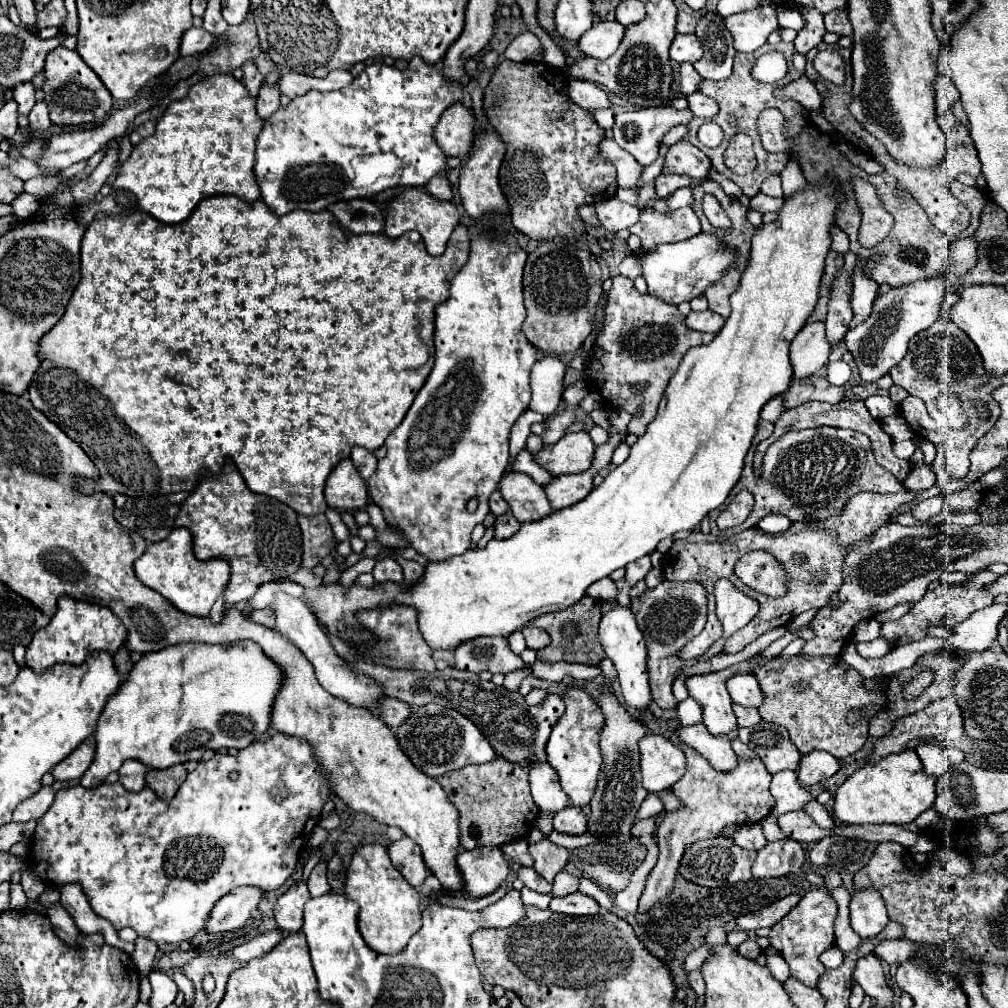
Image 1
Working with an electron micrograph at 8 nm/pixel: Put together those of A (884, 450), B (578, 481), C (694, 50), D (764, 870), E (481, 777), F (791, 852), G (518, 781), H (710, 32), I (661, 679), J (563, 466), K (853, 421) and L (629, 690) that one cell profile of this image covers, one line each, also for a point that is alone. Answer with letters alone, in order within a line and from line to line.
A K
B
C
D F
E G
H
I
J
L

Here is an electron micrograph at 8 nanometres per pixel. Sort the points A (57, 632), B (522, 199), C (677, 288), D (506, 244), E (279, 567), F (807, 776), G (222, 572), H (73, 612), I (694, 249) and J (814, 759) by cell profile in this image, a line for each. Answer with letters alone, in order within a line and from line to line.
A H
B
C I
D
E
F J
G

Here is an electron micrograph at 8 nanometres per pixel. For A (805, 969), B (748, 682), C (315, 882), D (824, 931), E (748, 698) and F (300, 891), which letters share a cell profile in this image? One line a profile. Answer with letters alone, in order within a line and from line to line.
A D
B E
C
F

